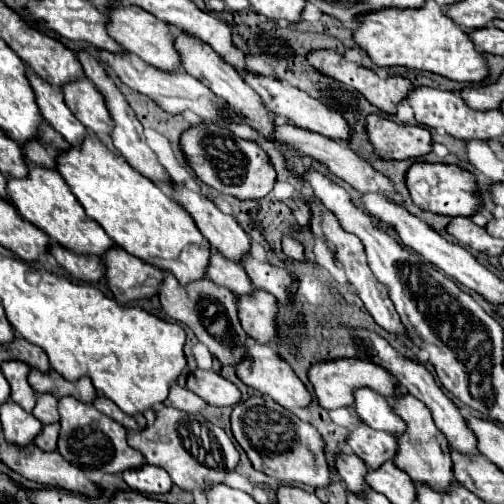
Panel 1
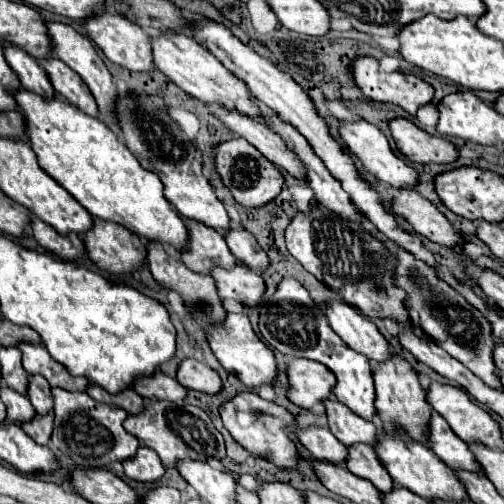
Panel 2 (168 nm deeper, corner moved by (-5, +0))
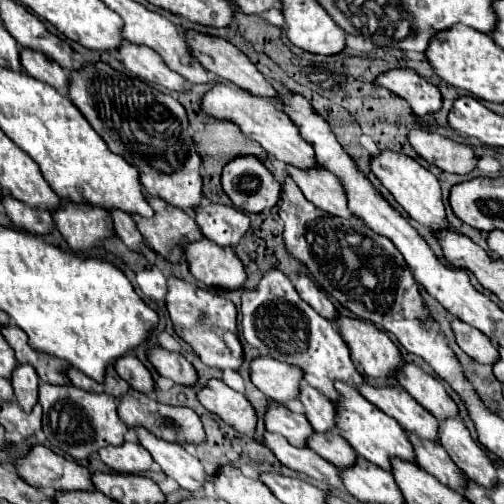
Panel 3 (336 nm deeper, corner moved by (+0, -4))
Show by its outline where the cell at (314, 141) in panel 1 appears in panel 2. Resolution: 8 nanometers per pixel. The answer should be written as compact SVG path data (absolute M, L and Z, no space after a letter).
M412 188L394 190L390 208L396 216L406 218L418 234L426 236L436 244L448 248L450 244L466 244L462 234L450 226L450 222L436 210L436 206L430 204Z

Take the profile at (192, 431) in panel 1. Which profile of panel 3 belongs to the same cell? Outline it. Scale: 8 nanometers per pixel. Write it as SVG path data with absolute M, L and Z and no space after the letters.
M129 390L127 394L121 396L119 404L117 404L117 412L121 416L121 420L129 426L135 428L135 424L141 424L145 428L149 428L149 432L153 432L155 436L161 436L165 440L173 440L179 444L201 444L205 440L205 432L203 432L203 424L199 420L197 414L193 414L193 410L183 408L183 406L167 406L157 402L155 398L137 392L137 390Z

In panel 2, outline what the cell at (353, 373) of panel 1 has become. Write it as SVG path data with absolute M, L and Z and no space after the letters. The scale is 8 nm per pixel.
M294 358L288 364L290 378L290 394L288 398L306 410L312 410L316 404L324 404L324 400L332 394L336 386L336 376L320 362L308 358Z

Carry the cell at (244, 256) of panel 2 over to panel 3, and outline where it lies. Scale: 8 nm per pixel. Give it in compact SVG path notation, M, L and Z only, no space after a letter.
M203 202L193 208L201 234L219 246L235 246L249 228L249 218L235 206Z

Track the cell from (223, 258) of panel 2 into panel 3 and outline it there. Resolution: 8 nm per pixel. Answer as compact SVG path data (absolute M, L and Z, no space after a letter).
M145 196L149 206L153 208L153 218L143 218L139 214L133 214L133 220L147 240L147 244L161 254L169 262L179 262L183 258L181 246L183 242L193 242L203 238L193 216L185 210L167 204L161 198Z

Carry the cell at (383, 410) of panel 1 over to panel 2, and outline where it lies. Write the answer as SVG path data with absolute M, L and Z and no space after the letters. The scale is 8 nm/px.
M284 278L278 284L276 294L258 306L258 312L260 312L260 336L266 344L286 354L288 358L310 358L328 366L338 380L334 388L336 398L342 404L346 404L352 412L356 412L360 418L376 422L374 378L366 356L354 352L352 348L348 348L346 342L342 342L342 338L336 336L322 308L310 298L308 290L298 280Z

